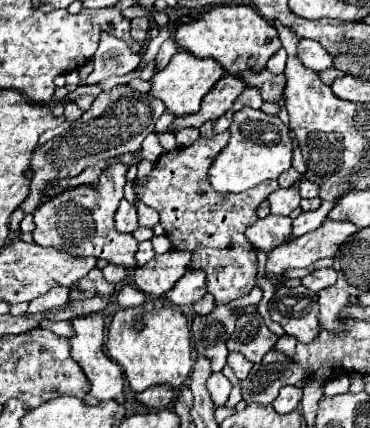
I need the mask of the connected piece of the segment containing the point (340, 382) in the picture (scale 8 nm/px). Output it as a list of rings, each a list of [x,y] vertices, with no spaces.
[[[342,376],[342,378],[334,378],[330,382],[326,382],[324,386],[324,396],[336,396],[336,394],[344,394],[350,386],[350,378]]]

